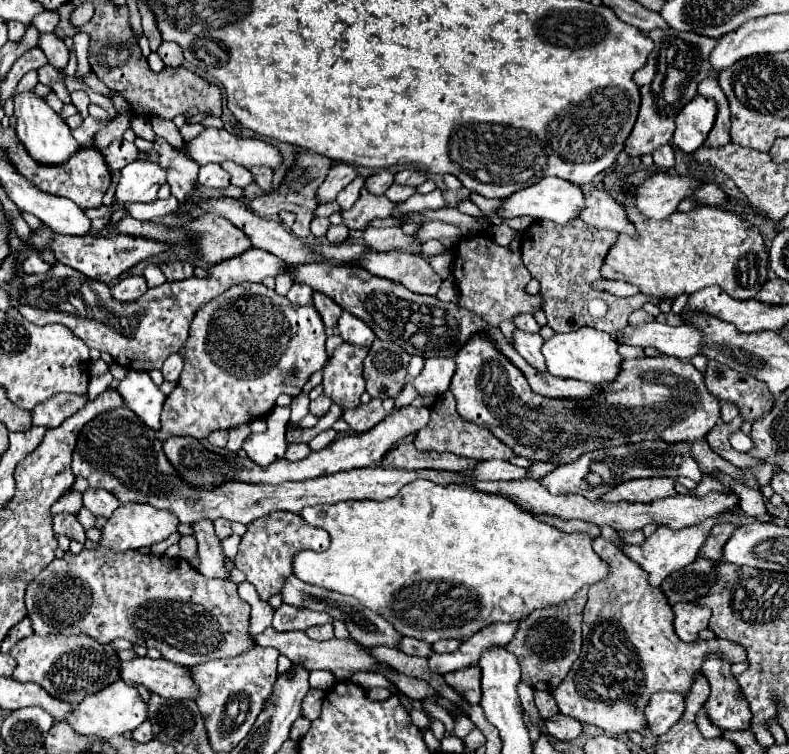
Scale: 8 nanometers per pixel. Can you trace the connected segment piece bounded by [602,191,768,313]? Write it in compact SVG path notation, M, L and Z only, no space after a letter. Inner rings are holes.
M634 191L626 193L622 205L640 237L618 237L604 259L604 279L622 279L640 287L644 295L658 301L662 313L672 309L672 299L678 295L692 295L712 285L722 287L732 299L748 301L768 281L768 247L760 229L750 221L718 207L694 207L688 213L674 211L664 221L652 221L636 211L632 195Z

